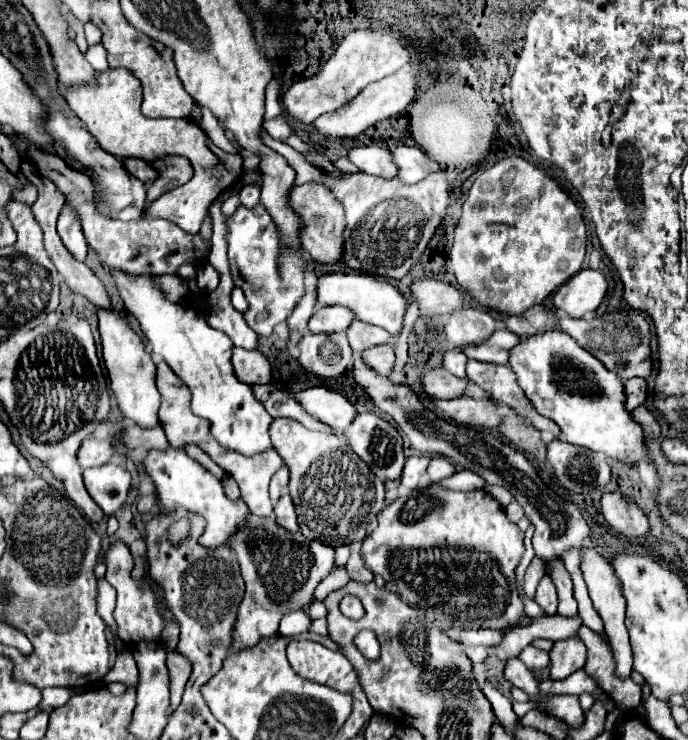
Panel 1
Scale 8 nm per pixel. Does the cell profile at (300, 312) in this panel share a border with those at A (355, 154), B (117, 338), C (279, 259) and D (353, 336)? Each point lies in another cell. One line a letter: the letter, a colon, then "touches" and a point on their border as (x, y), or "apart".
A: apart
B: apart
C: touches (295, 307)
D: apart

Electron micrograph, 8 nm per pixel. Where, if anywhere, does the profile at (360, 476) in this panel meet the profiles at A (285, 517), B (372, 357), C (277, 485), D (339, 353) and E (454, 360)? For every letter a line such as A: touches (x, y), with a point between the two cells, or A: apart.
A: touches (294, 508)
B: apart
C: touches (289, 474)
D: apart
E: apart

